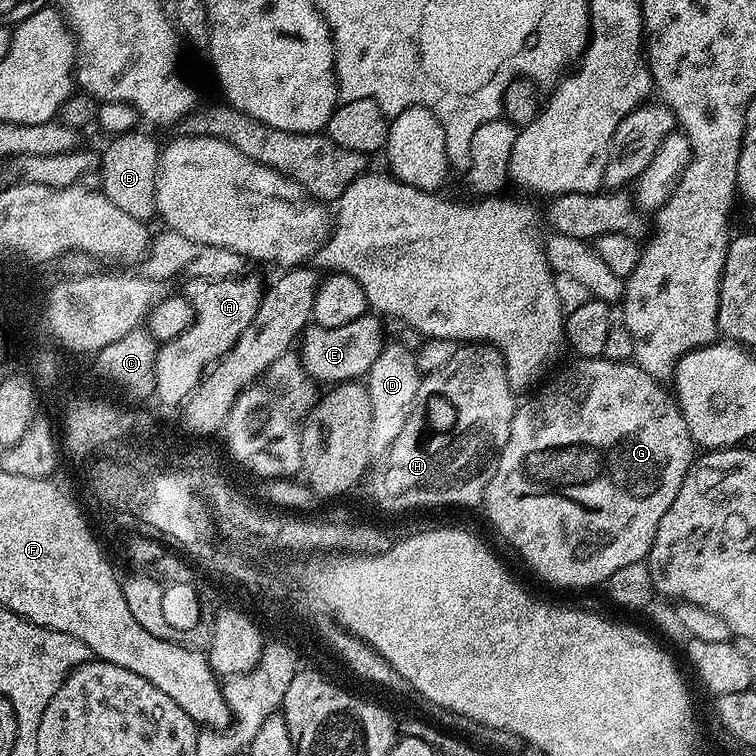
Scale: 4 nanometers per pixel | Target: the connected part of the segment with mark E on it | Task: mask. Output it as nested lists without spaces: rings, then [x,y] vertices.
[[[365,314],[362,318],[354,318],[354,322],[346,322],[346,326],[305,328],[298,340],[298,355],[305,373],[311,379],[313,376],[321,380],[324,386],[356,382],[367,377],[374,358],[378,358],[386,343],[384,328],[380,323],[379,315]]]

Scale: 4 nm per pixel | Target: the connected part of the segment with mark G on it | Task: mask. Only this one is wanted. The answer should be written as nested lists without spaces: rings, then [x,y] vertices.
[[[576,358],[573,361],[569,368],[562,369],[556,377],[553,375],[539,391],[525,399],[529,399],[525,404],[523,401],[517,407],[510,422],[510,438],[500,451],[494,478],[490,478],[484,491],[482,509],[488,515],[489,522],[500,531],[501,538],[546,583],[557,584],[560,588],[592,588],[595,584],[603,585],[608,581],[614,570],[641,563],[647,557],[654,542],[654,534],[658,534],[658,522],[662,522],[662,514],[670,510],[674,498],[678,498],[678,490],[682,490],[686,474],[692,469],[694,445],[686,430],[686,418],[682,418],[680,405],[670,395],[669,389],[667,392],[664,389],[667,387],[661,381],[646,374],[646,370],[642,370],[635,362],[614,362],[603,358]]]

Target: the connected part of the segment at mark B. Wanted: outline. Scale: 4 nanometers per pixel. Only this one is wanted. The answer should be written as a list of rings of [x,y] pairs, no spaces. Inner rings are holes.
[[[141,130],[124,132],[121,136],[113,136],[107,142],[108,149],[103,149],[100,157],[98,177],[99,187],[104,196],[119,206],[130,218],[151,221],[151,216],[157,215],[156,210],[156,175],[160,165],[161,145],[156,144],[152,136],[147,136]]]

